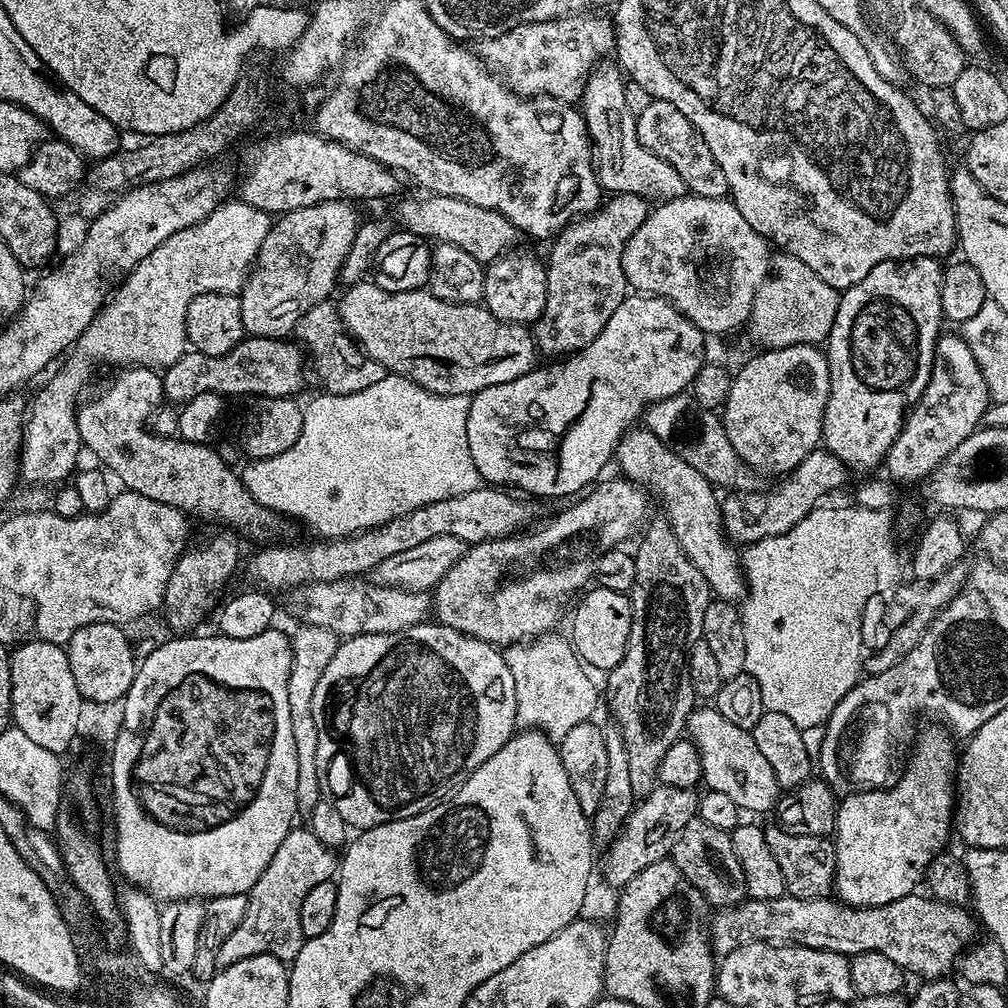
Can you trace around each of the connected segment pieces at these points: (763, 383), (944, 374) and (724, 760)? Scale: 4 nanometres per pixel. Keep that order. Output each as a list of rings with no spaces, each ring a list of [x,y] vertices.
[[[791,344],[785,348],[760,350],[740,368],[740,373],[731,377],[728,397],[722,407],[724,429],[730,446],[755,472],[794,472],[798,462],[806,458],[821,443],[822,418],[830,394],[830,370],[828,357],[817,345]]]
[[[960,334],[941,335],[936,341],[930,382],[920,399],[911,405],[904,417],[904,427],[888,451],[887,475],[897,485],[919,485],[927,480],[929,474],[948,457],[950,450],[958,446],[958,442],[966,442],[966,438],[970,438],[970,434],[981,427],[989,407],[988,384],[970,346]]]
[[[696,706],[688,716],[686,736],[698,750],[700,775],[711,791],[728,795],[745,813],[771,813],[775,809],[778,785],[774,770],[770,770],[766,758],[754,746],[751,732],[734,726],[734,722],[726,722],[715,706]]]

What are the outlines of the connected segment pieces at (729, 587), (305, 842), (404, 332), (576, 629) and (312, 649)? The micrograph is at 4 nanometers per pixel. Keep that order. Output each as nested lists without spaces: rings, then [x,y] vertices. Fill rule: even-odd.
[[[643,426],[633,427],[624,433],[616,446],[614,460],[620,463],[624,471],[621,473],[627,479],[649,493],[652,491],[660,499],[665,512],[663,515],[674,530],[681,550],[690,562],[694,562],[694,566],[698,566],[711,595],[725,602],[743,601],[746,585],[742,556],[725,537],[724,519],[720,517],[721,501],[718,496],[716,500],[718,492],[713,484]]]
[[[293,827],[292,831],[286,834],[282,846],[278,846],[274,858],[270,858],[270,862],[258,878],[258,882],[254,882],[252,891],[247,893],[246,918],[242,918],[242,922],[238,922],[238,930],[234,930],[234,934],[230,934],[230,938],[226,938],[226,942],[222,942],[222,950],[218,950],[216,959],[217,965],[225,968],[251,956],[273,956],[279,960],[291,962],[298,954],[298,950],[302,950],[306,939],[302,934],[302,902],[310,894],[310,890],[314,890],[314,886],[318,886],[318,882],[333,879],[337,872],[337,853],[322,842],[318,842],[318,838],[314,838],[314,834],[307,827]]]
[[[374,282],[351,285],[345,292],[348,293],[338,300],[338,309],[347,335],[363,349],[365,355],[381,363],[389,373],[405,376],[434,394],[471,398],[490,386],[514,382],[514,378],[522,378],[537,367],[538,349],[531,331],[525,325],[494,318],[483,303],[455,304],[436,298],[423,287],[387,292]]]
[[[592,586],[576,602],[576,613],[572,616],[570,641],[577,656],[592,670],[594,668],[611,670],[614,666],[618,666],[618,662],[622,662],[622,658],[626,654],[626,646],[630,638],[631,599],[623,592]]]
[[[305,624],[297,627],[296,633],[291,633],[292,669],[288,679],[288,693],[290,694],[290,726],[294,734],[294,754],[298,758],[298,794],[296,807],[301,813],[310,814],[314,806],[322,799],[320,792],[320,747],[318,746],[318,726],[314,722],[312,703],[314,702],[314,686],[318,686],[318,678],[330,666],[330,658],[334,658],[338,647],[338,638],[330,630],[322,626]]]

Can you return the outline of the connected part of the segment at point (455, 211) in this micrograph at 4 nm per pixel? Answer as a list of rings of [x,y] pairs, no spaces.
[[[429,195],[424,199],[428,200],[404,200],[397,206],[395,219],[398,224],[400,219],[401,229],[413,232],[416,236],[423,236],[432,242],[461,247],[485,266],[517,247],[518,229],[502,214],[486,210],[482,206],[474,206],[474,202],[466,202],[453,196]]]

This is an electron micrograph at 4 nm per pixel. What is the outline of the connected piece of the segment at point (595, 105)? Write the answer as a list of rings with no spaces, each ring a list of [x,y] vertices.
[[[604,62],[593,68],[584,84],[582,115],[588,127],[589,141],[594,145],[594,167],[600,177],[601,189],[608,194],[625,192],[642,196],[652,202],[673,200],[685,195],[682,174],[678,174],[670,162],[662,162],[658,154],[650,154],[650,150],[638,142],[636,117],[630,106],[626,106],[625,83],[621,69],[616,66],[611,68],[608,62]]]

